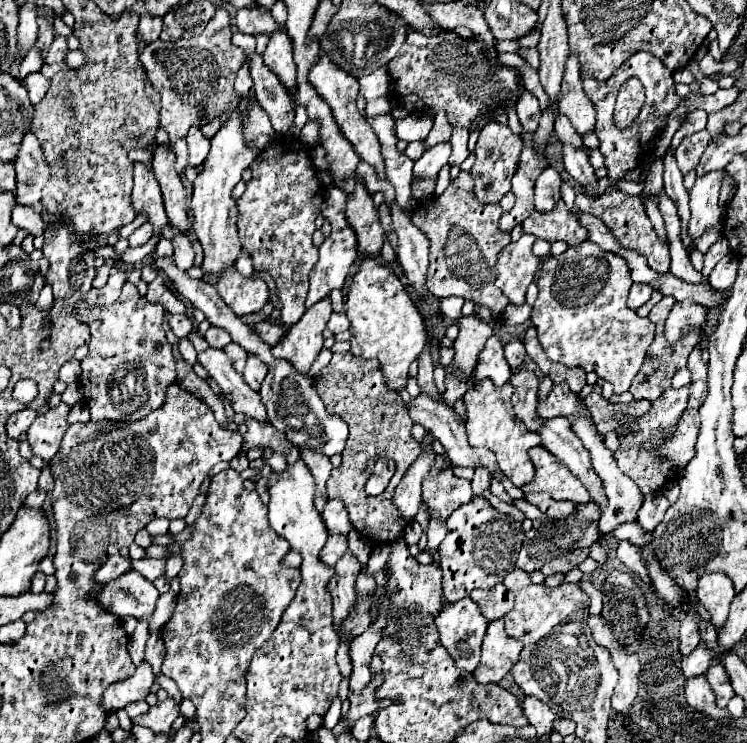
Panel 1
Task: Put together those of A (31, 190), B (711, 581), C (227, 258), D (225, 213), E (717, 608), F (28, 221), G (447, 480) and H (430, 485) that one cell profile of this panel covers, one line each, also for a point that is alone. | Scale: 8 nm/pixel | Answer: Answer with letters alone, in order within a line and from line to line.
A
B E
C D
F
G H

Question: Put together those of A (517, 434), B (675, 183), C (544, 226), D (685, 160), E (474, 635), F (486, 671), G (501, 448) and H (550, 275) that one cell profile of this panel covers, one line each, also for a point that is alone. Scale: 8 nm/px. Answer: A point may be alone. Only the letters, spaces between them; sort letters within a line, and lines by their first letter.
A G
B
C
D
E
F
H

